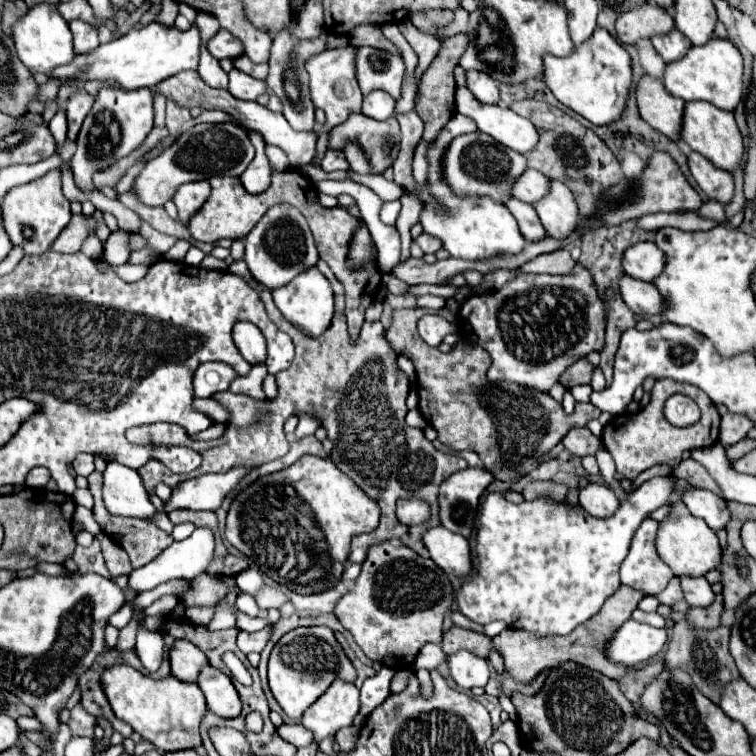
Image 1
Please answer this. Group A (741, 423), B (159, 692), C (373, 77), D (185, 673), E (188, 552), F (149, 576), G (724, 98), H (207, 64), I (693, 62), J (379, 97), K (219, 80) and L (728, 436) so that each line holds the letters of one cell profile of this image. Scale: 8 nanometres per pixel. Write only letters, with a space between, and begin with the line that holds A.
A L
B
C
D
E F
G I
H K
J

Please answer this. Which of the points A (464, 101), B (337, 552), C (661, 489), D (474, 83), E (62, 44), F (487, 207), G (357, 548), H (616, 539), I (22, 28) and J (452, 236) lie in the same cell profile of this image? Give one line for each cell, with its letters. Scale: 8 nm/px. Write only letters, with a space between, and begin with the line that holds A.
A
B
C H
D
E I
F J
G

